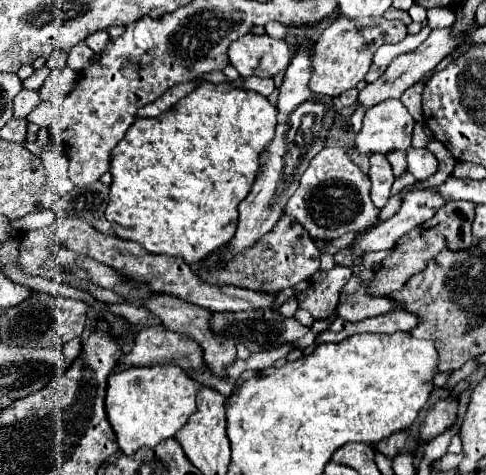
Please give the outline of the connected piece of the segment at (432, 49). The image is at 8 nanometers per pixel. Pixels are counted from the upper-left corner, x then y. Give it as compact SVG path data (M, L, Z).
M435 29L435 31L431 31L431 35L429 35L417 49L413 49L411 53L403 53L403 55L395 57L395 59L389 63L387 71L385 71L375 83L369 83L363 91L359 91L357 105L363 107L363 109L371 109L373 105L377 105L377 103L381 103L381 101L399 99L399 97L401 97L411 85L415 85L427 71L435 69L435 67L457 47L457 43L463 41L463 37L465 37L465 35L453 37L453 35L451 35L451 29Z

